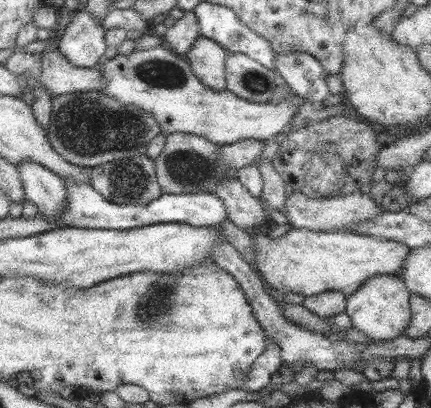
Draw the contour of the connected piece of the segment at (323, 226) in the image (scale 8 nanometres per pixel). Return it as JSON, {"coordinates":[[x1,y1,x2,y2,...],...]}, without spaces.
{"coordinates":[[293,191,283,200,282,207,282,213,293,228,315,230,316,232,347,231,347,227,351,224,356,224,361,220,370,220,383,210,369,198,369,194,361,191,354,191,343,197,339,195,319,199,309,198,306,194]]}

